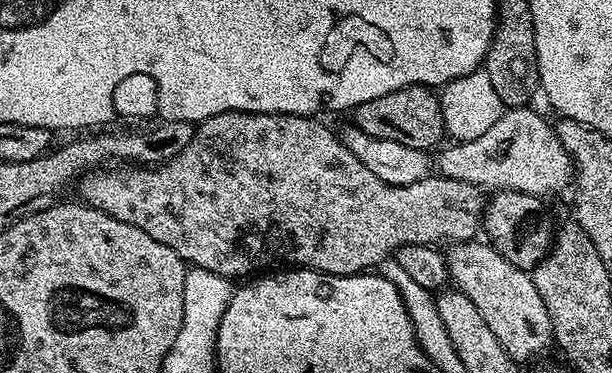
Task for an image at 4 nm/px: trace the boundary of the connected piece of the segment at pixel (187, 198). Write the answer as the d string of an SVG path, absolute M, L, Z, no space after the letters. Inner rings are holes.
M226 111L203 120L196 126L193 141L177 153L167 163L158 165L107 165L102 169L92 169L78 180L77 188L82 202L101 213L109 213L109 217L117 217L117 221L125 221L129 225L137 225L137 229L149 233L153 241L161 241L161 245L169 245L173 253L181 256L184 263L191 267L209 269L209 273L217 273L232 281L238 275L251 277L264 269L275 269L286 265L291 269L310 269L324 271L326 275L358 275L378 268L379 264L392 258L400 247L414 243L430 243L432 245L450 245L453 243L470 243L480 234L483 225L483 209L485 195L480 188L465 181L453 181L449 177L432 173L420 183L413 185L389 185L377 177L377 173L365 169L353 153L344 145L342 138L335 135L318 118L310 115L270 115L256 111Z

